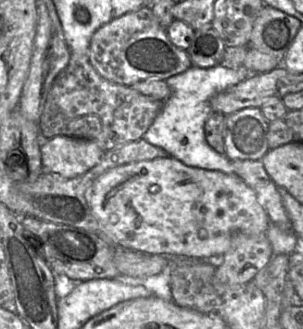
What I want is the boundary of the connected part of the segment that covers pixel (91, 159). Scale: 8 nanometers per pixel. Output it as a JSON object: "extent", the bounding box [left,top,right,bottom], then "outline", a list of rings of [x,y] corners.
{"extent":[40,136,105,178],"outline":[[[55,136],[42,141],[40,153],[45,171],[63,178],[75,178],[97,165],[105,151],[89,139]]]}

